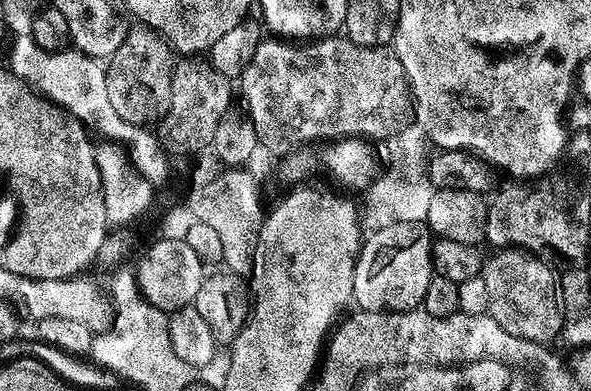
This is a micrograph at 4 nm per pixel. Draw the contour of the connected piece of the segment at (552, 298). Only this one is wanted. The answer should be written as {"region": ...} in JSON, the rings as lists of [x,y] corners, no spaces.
{"region":[[[499,250],[494,254],[488,255],[483,265],[482,275],[485,278],[485,286],[489,289],[489,310],[487,315],[493,318],[493,322],[497,322],[497,326],[501,326],[501,330],[509,330],[509,334],[514,334],[517,338],[525,338],[529,342],[537,342],[548,346],[554,345],[554,340],[558,341],[563,334],[563,307],[559,304],[559,285],[557,283],[557,272],[552,265],[546,260],[540,260],[538,256],[533,256],[529,252],[522,250]]]}

